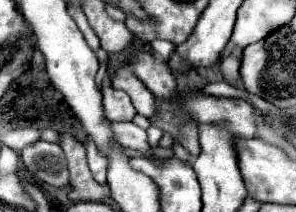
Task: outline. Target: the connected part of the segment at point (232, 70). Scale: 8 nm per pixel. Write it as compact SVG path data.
M228 55L220 61L220 71L222 71L224 81L234 85L234 87L236 87L236 81L238 81L238 65L240 65L240 61L234 55Z

